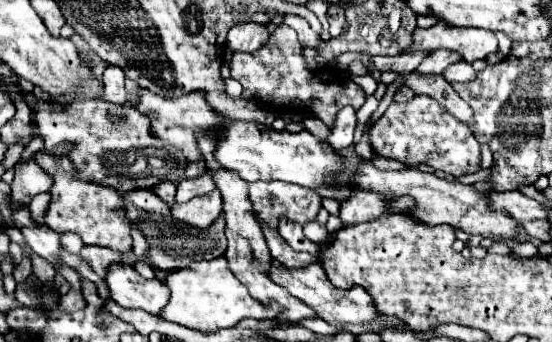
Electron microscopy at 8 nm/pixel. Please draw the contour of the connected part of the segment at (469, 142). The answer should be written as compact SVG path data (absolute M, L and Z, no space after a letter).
M416 95L406 103L390 103L386 113L372 125L370 141L376 155L408 163L410 167L424 167L424 171L430 173L444 171L460 177L480 169L480 143L468 125L446 115L446 111L426 95Z

